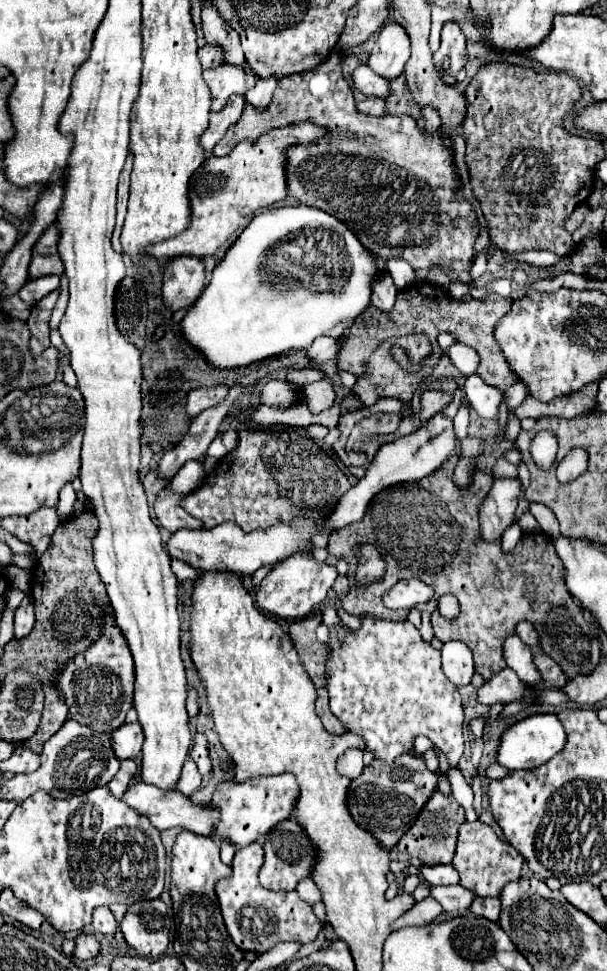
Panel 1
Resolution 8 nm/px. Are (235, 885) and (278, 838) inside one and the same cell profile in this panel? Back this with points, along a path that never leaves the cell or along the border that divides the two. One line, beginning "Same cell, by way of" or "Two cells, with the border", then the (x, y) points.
Two cells, with the border (262, 841), (262, 846), (264, 849), (264, 863), (261, 867), (258, 876), (260, 884), (265, 889), (286, 892), (295, 891)

